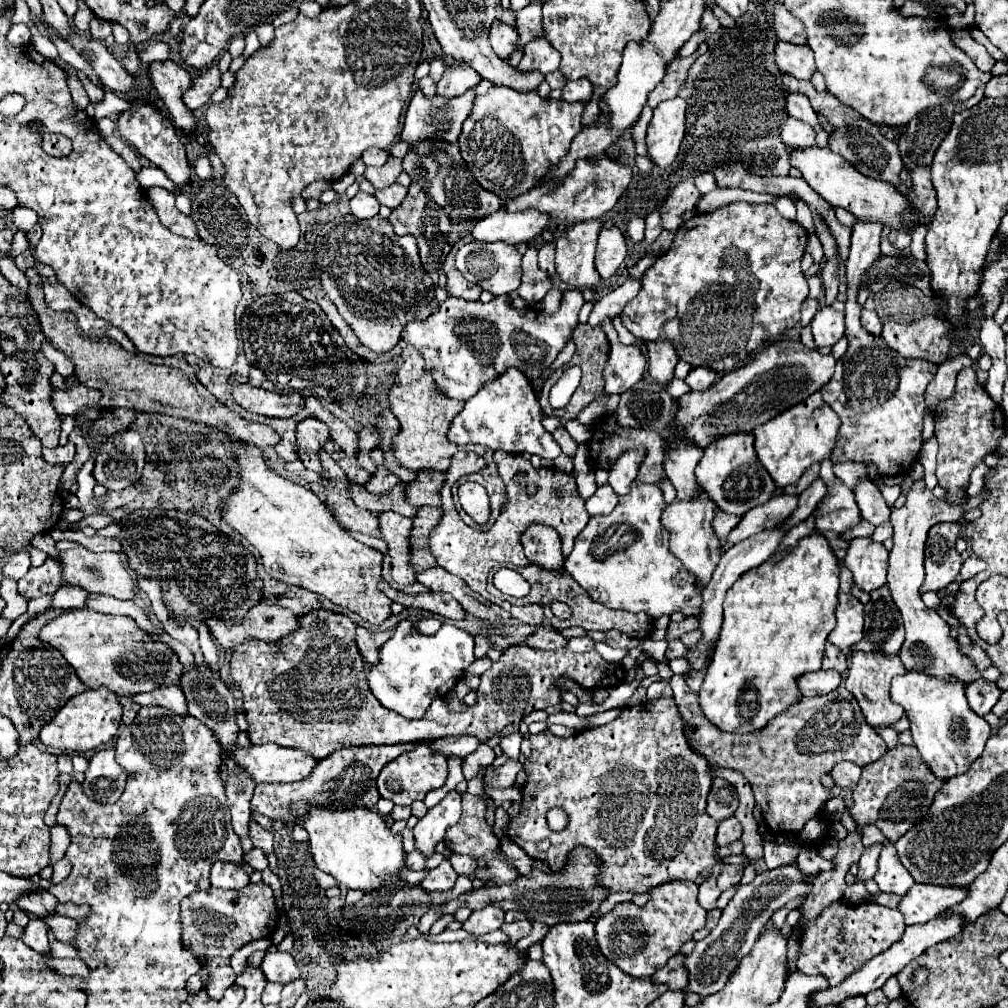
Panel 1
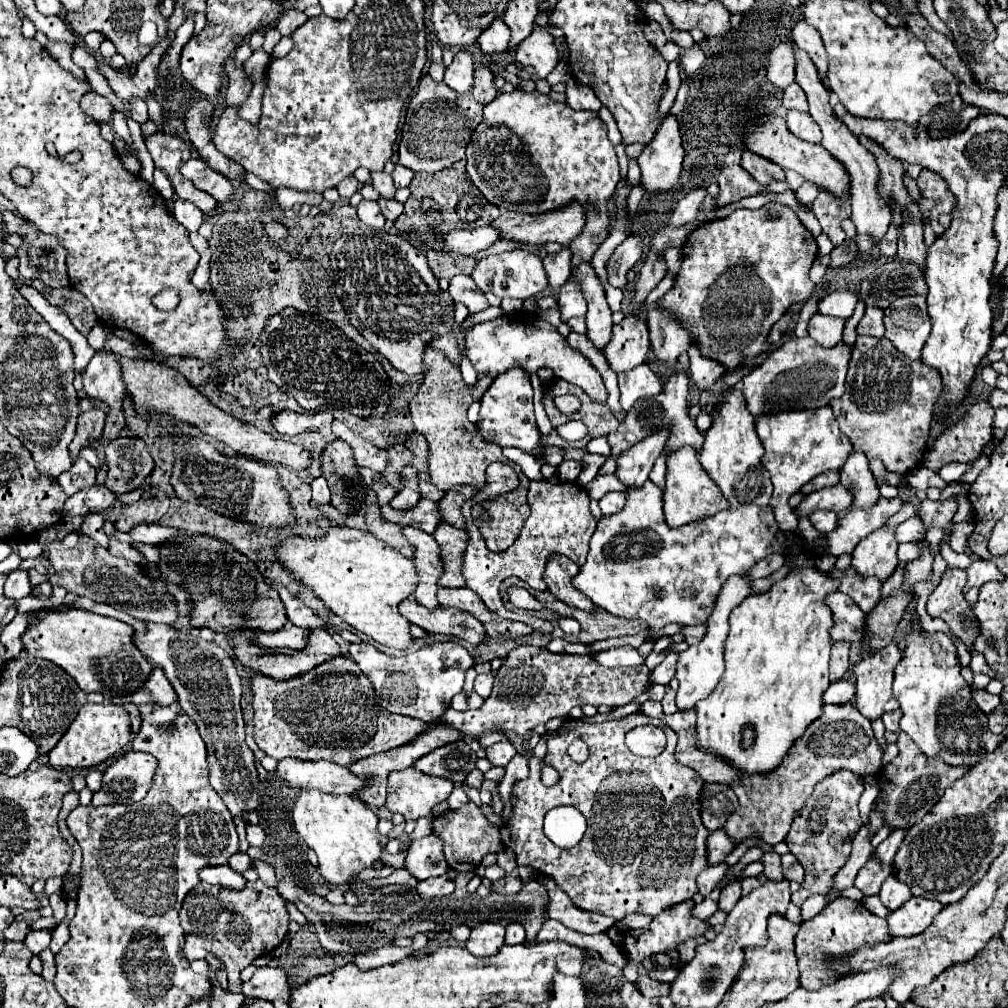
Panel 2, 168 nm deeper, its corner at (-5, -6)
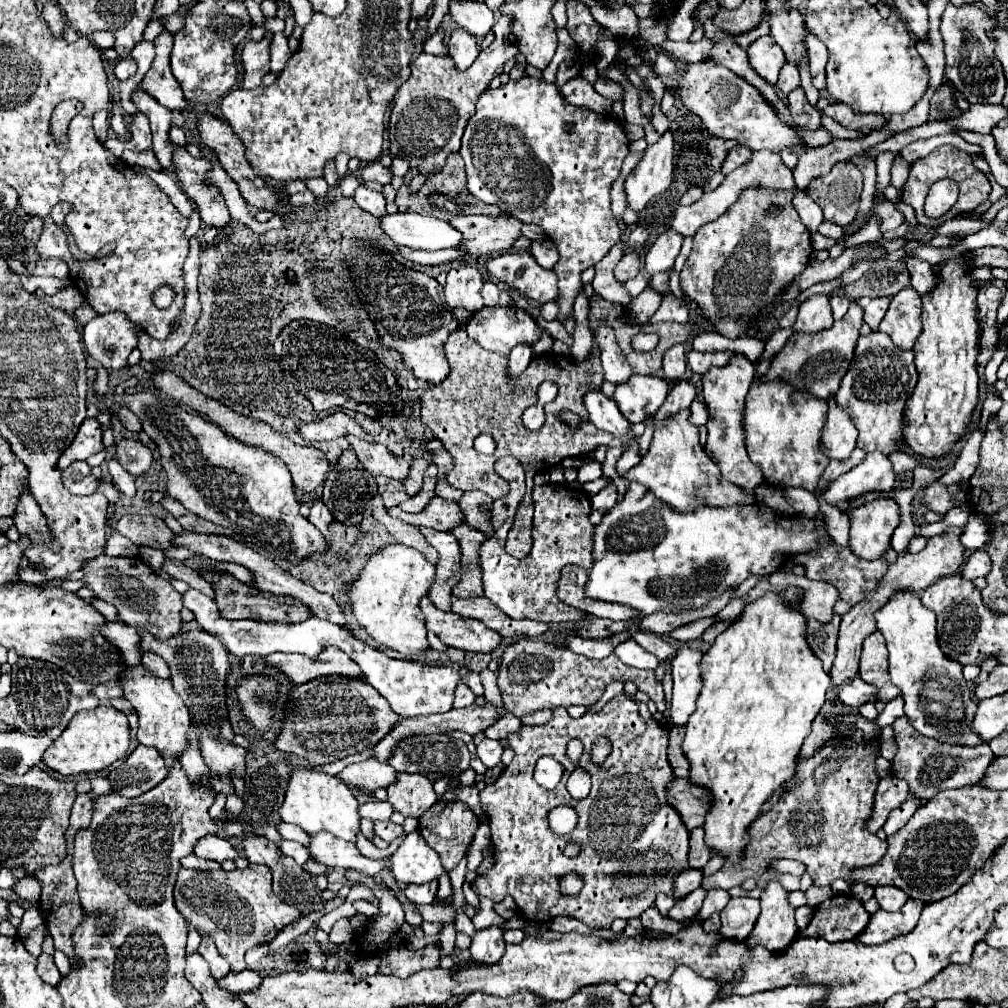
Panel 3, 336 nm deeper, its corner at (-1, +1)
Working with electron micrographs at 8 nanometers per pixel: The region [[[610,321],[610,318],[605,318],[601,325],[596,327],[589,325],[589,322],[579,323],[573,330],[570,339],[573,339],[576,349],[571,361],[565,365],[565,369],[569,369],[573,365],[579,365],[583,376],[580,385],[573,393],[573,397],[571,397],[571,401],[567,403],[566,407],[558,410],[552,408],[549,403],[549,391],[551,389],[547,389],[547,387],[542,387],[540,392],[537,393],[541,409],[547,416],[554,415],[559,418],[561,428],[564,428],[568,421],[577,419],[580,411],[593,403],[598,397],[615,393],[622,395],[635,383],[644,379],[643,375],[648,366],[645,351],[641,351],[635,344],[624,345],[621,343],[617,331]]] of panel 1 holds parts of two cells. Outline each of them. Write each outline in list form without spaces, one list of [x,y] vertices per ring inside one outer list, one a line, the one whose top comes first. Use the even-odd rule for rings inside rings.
[[[605,318],[600,325],[610,344],[609,360],[603,370],[605,392],[609,395],[622,395],[644,379],[648,363],[645,351],[641,351],[635,344],[621,343],[610,321],[610,318]]]
[[[588,322],[579,323],[573,330],[570,339],[573,339],[573,343],[575,344],[576,349],[573,357],[571,358],[571,361],[569,361],[569,363],[567,362],[567,365],[565,365],[565,369],[569,369],[569,367],[573,365],[579,365],[581,366],[583,373],[581,383],[573,393],[573,397],[570,399],[571,401],[567,403],[566,407],[555,410],[549,403],[549,391],[551,391],[551,389],[542,387],[540,389],[540,392],[537,393],[539,406],[541,409],[543,409],[544,413],[546,413],[547,416],[554,415],[555,417],[559,418],[561,428],[564,428],[568,421],[577,419],[580,411],[582,409],[585,409],[585,407],[587,407],[590,403],[593,403],[595,399],[607,395],[607,392],[605,392],[605,379],[603,376],[603,370],[607,364],[607,361],[609,360],[610,352],[610,344],[607,339],[607,335],[605,335],[605,332],[603,329],[601,329],[601,326],[592,327],[592,325],[589,325]]]

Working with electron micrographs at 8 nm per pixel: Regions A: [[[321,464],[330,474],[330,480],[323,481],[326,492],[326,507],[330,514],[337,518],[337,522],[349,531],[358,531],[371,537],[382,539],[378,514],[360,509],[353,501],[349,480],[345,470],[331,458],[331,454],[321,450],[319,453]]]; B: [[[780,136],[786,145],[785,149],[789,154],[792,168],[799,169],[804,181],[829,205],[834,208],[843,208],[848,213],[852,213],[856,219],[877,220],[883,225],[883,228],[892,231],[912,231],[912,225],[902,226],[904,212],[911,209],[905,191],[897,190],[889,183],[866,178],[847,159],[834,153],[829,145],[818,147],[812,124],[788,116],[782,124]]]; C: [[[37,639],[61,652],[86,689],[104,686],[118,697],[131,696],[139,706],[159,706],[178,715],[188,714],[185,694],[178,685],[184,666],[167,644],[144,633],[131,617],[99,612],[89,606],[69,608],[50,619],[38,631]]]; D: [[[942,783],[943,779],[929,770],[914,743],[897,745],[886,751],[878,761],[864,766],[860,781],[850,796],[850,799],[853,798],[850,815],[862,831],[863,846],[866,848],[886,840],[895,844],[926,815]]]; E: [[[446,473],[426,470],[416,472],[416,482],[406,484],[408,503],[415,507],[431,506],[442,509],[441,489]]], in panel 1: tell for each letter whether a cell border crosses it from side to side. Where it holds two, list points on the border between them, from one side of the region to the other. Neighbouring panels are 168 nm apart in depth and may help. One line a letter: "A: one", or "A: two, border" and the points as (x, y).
A: one
B: two, border (815, 144), (809, 146), (786, 146)
C: two, border (177, 684), (164, 684), (150, 691), (134, 693), (131, 696)
D: two, border (859, 826), (864, 823), (874, 824), (886, 839)
E: one

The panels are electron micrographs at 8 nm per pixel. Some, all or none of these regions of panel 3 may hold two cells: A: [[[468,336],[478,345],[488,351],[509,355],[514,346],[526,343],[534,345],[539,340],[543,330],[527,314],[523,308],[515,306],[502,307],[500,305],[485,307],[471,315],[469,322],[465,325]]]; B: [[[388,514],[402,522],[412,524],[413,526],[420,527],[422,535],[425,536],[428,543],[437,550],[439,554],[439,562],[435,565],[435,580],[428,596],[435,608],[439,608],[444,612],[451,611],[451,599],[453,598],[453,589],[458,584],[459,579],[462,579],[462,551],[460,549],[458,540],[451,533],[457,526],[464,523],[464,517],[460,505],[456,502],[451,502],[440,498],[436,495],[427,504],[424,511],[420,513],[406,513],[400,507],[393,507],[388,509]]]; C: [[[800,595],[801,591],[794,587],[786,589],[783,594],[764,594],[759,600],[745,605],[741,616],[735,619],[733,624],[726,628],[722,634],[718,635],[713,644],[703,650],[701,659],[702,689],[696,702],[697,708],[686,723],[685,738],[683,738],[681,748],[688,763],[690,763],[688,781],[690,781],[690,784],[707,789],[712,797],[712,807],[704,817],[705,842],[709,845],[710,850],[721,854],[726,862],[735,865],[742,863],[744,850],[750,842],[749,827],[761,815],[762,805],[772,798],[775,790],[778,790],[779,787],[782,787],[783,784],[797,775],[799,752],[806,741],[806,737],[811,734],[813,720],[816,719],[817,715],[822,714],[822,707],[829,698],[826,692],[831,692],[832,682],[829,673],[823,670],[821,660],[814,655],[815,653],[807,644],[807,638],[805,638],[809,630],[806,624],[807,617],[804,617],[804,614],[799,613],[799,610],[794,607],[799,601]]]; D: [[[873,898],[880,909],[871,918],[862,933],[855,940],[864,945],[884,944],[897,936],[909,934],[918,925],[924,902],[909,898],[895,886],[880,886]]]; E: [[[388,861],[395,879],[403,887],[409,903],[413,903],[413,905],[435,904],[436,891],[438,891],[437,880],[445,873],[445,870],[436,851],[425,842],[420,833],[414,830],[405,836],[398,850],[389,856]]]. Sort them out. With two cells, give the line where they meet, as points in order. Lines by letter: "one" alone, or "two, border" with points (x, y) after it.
A: one
B: two, border (420, 527), (426, 526), (450, 532)
C: one
D: two, border (909, 898), (896, 911), (880, 909)
E: two, border (436, 881), (432, 879), (423, 883), (412, 882), (402, 886)

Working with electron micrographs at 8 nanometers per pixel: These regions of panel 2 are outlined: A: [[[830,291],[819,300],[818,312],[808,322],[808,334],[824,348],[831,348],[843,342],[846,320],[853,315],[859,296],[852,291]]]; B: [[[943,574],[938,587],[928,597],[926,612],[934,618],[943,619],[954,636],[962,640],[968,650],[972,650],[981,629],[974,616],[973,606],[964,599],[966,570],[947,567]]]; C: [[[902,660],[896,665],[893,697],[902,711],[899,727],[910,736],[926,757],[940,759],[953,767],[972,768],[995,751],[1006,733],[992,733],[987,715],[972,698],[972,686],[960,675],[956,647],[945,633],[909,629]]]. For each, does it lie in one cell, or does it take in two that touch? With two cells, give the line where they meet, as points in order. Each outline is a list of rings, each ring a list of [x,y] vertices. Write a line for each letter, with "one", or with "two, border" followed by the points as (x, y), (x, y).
A: two, border (818, 312), (840, 316), (845, 320)
B: one
C: one

